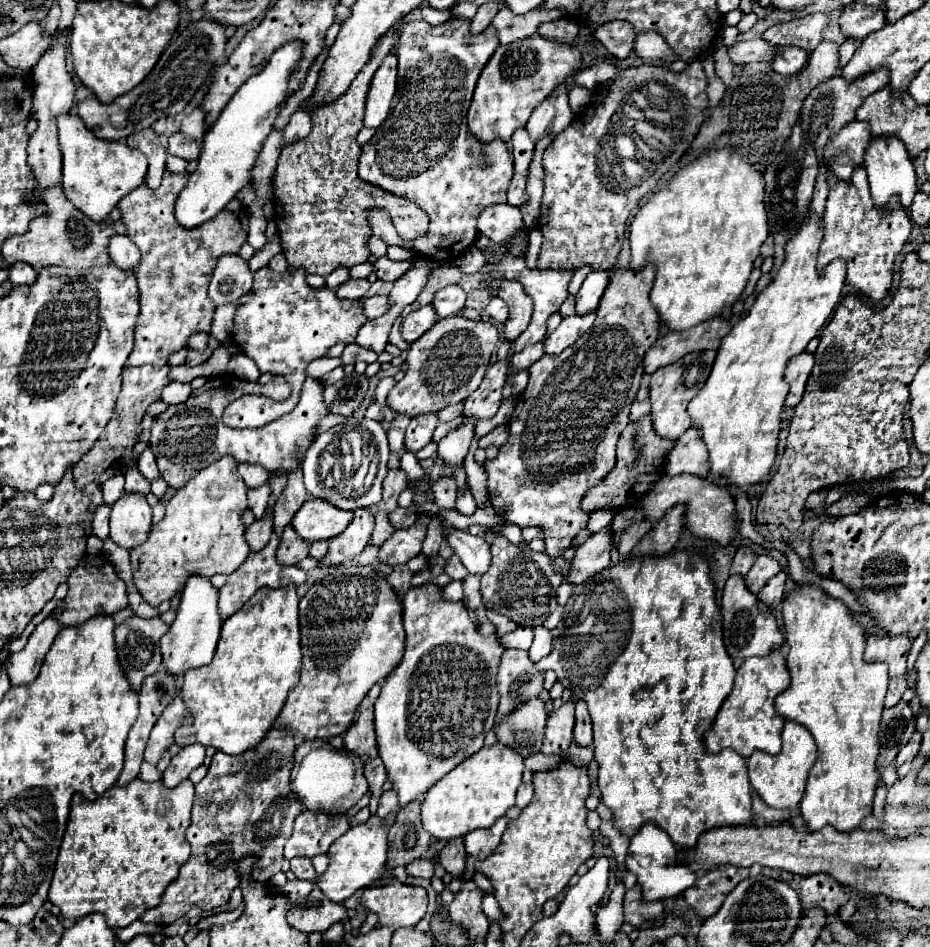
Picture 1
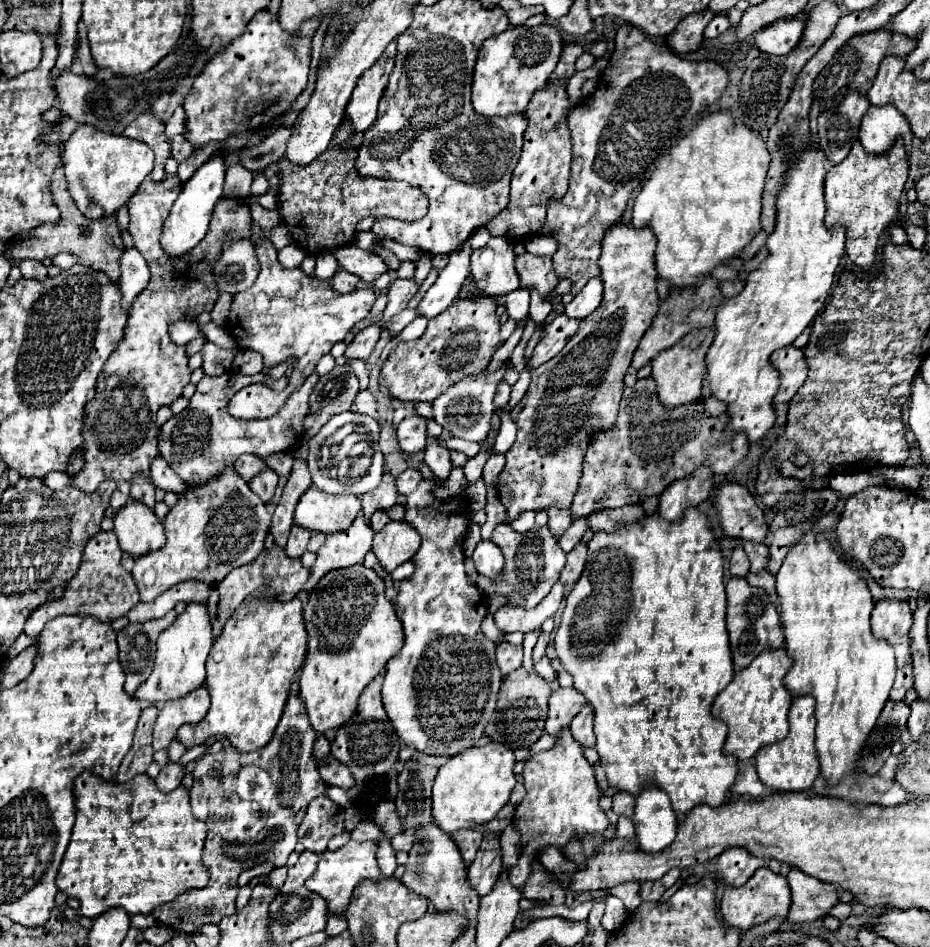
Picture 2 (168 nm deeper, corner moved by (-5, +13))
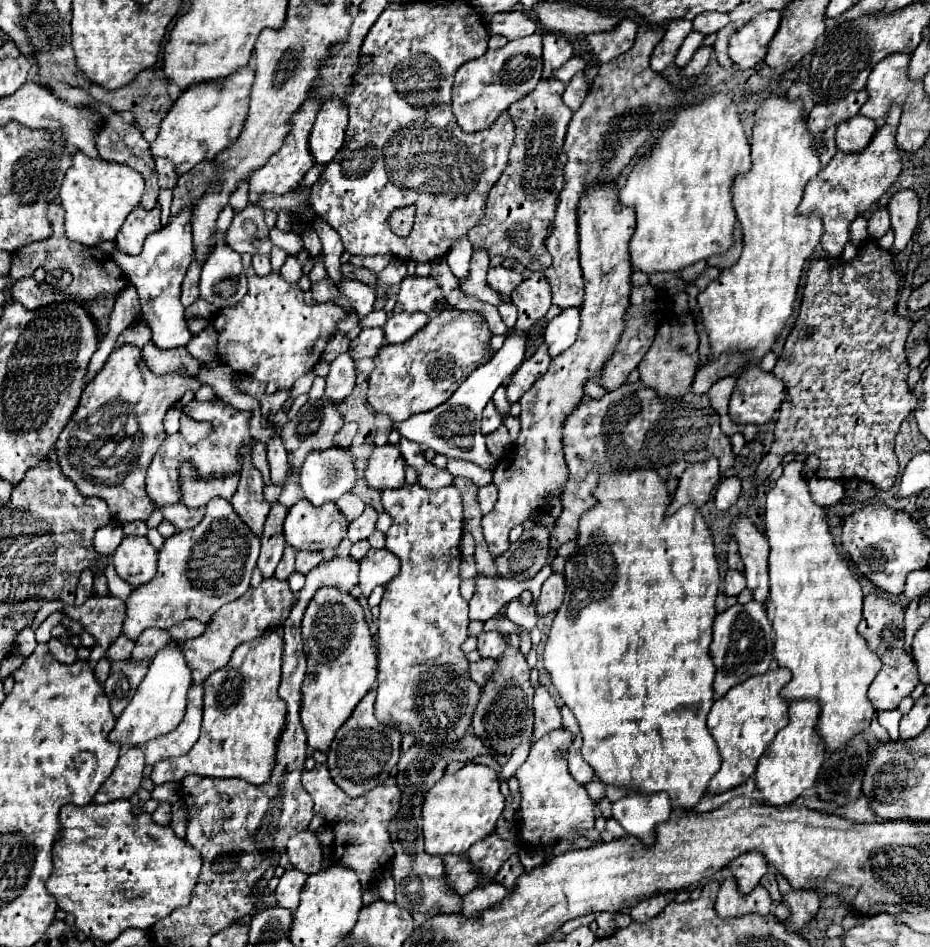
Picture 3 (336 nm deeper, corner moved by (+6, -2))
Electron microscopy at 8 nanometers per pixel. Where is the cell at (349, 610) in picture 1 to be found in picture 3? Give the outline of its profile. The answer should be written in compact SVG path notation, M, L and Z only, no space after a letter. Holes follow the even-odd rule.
M335 588L315 592L305 610L301 630L307 656L307 674L301 688L301 722L307 732L307 746L327 752L337 730L377 680L377 650L359 602Z

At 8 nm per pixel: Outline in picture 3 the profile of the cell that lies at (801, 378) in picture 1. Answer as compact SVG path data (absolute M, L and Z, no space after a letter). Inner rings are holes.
M759 366L737 376L729 400L729 418L735 424L767 424L785 398L785 384Z

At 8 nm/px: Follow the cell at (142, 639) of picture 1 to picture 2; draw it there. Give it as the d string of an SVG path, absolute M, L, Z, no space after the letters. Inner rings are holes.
M176 611L166 613L160 619L144 621L144 623L128 623L122 631L118 631L118 647L120 647L120 663L126 673L124 689L132 695L136 685L152 673L152 657L156 653L156 637L174 623Z

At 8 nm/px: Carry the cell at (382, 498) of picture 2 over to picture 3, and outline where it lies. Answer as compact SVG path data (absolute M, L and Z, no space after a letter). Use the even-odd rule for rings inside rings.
M367 506L365 512L363 512L357 520L353 520L353 522L349 524L347 538L349 538L351 542L369 538L369 536L373 534L373 530L375 530L375 522L377 522L377 512L375 512L371 506Z

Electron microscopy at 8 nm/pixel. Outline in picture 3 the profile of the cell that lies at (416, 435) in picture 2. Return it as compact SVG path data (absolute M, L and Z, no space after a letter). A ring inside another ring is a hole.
M385 444L373 450L365 470L365 484L373 490L405 486L405 462L397 444Z

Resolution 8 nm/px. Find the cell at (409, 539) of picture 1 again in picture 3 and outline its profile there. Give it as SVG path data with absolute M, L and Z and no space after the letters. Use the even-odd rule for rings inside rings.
M387 548L369 550L361 558L359 566L361 566L359 588L365 598L369 598L369 594L373 592L375 586L389 584L389 580L393 580L393 576L397 576L397 572L399 572L399 560Z

